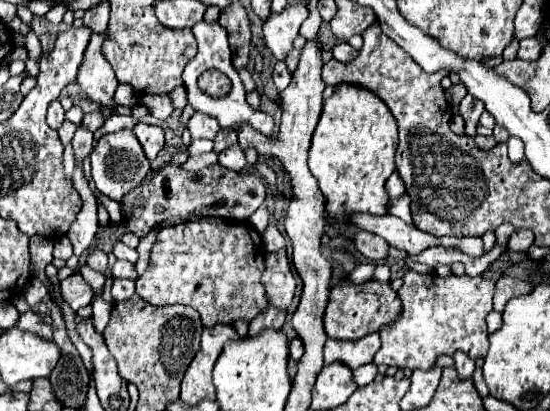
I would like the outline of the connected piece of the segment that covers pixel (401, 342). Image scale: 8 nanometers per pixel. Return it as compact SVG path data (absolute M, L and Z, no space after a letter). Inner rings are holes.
M407 271L403 277L403 287L397 291L401 299L401 315L397 317L393 329L379 329L381 349L375 355L377 365L395 365L409 369L431 369L439 355L453 355L457 349L465 351L471 359L485 357L489 351L489 331L485 317L493 309L493 289L495 283L483 277L439 277L439 275L419 275L417 271Z

